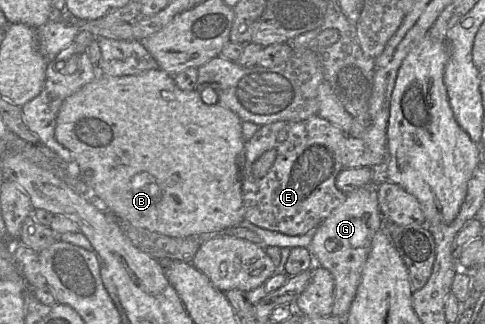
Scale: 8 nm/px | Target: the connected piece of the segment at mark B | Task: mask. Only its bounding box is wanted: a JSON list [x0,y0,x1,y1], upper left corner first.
[55,69,245,237]

